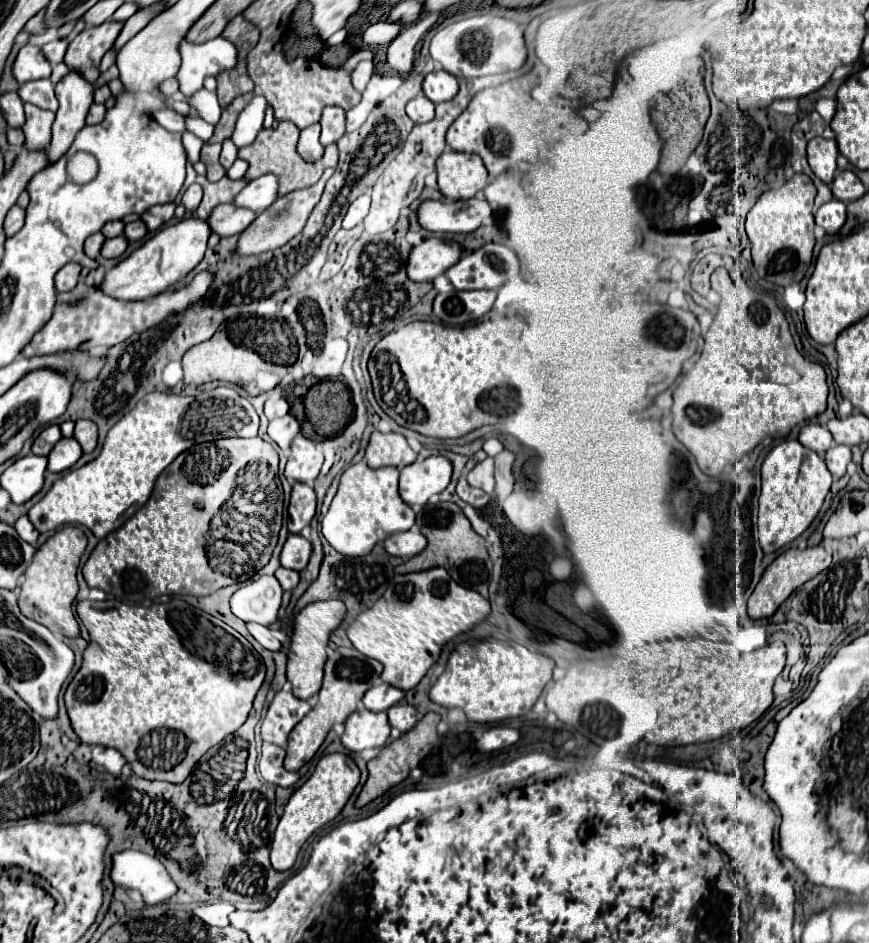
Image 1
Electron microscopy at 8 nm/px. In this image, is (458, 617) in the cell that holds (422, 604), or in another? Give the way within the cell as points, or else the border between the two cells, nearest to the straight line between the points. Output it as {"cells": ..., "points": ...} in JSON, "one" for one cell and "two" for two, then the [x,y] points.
{"cells":"one","points":[[440,615]]}

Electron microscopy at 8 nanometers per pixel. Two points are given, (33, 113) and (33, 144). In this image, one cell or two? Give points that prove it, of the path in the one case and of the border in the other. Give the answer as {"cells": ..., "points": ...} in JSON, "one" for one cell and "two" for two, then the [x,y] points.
{"cells":"one","points":[[33,128]]}

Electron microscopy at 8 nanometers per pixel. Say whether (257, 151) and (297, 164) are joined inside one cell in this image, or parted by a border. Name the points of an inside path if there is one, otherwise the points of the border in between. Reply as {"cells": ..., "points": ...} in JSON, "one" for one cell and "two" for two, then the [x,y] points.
{"cells":"one","points":[[265,157],[290,159]]}

